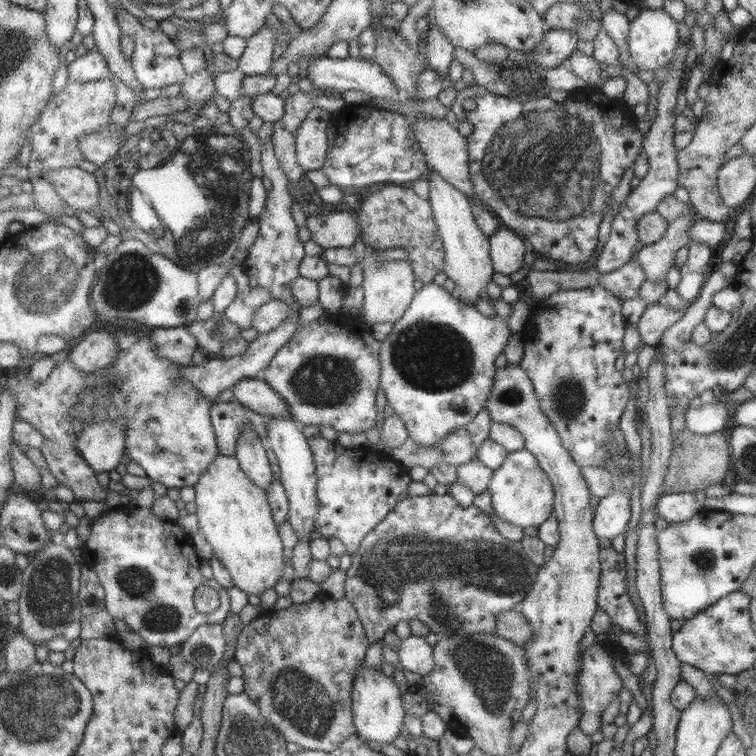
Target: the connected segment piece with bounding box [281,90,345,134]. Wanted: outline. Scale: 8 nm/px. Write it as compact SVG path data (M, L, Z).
M303 90L289 95L286 99L286 113L281 122L293 134L297 134L301 123L315 108L325 108L330 113L339 112L345 106L343 98L315 98L315 95Z

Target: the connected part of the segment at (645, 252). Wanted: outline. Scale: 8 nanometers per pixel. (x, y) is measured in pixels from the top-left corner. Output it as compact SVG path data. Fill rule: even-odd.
M687 206L683 216L668 223L665 234L657 242L636 248L634 258L643 269L646 280L662 280L666 284L667 270L674 265L677 250L690 242L688 228L693 220L696 220L696 216Z

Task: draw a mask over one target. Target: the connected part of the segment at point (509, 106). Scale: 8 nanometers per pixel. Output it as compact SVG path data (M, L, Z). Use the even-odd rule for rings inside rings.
M474 83L472 86L469 85L460 92L457 92L457 97L455 97L455 101L451 104L450 109L457 121L471 122L471 126L473 126L473 129L469 135L465 137L465 140L468 150L469 176L471 177L476 197L490 209L490 212L495 215L498 220L501 220L504 227L514 230L520 235L525 240L528 248L537 256L561 260L572 265L586 262L596 249L597 229L604 223L606 218L602 214L605 202L609 200L612 188L615 188L615 186L619 184L623 170L631 167L634 163L637 151L644 137L639 131L635 130L636 120L633 118L633 115L631 115L630 107L622 106L621 99L607 98L607 96L604 96L600 91L591 90L586 86L581 90L576 89L575 91L569 92L563 102L553 102L549 97L543 97L541 99L521 103L515 100L509 100L509 98L504 98L503 96L494 95L485 88L482 88L482 86ZM467 99L471 99L476 103L476 109L471 112L464 111L461 105L463 101Z

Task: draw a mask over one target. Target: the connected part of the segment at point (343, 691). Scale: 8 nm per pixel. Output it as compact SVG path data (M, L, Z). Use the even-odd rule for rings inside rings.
M347 597L339 600L333 598L327 598L326 600L323 600L323 598L314 598L309 602L291 604L286 609L266 612L253 620L253 622L245 625L244 631L239 634L239 638L237 638L235 642L237 648L234 658L243 668L242 678L245 680L245 692L260 706L260 709L269 719L269 722L272 722L281 731L281 734L285 735L288 742L298 744L301 748L307 750L321 750L337 754L341 745L344 744L348 738L359 733L353 710L352 692L357 673L360 670L360 666L365 662L365 654L367 654L367 648L369 648L370 643L364 622L360 619L356 606Z

